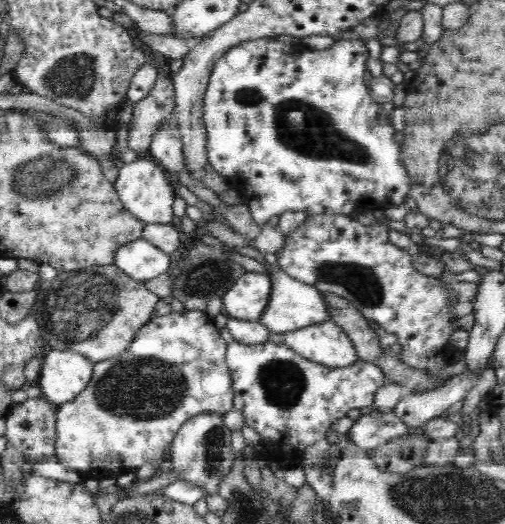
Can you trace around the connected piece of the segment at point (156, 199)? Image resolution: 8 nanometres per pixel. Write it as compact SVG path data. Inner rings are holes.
M141 158L141 160L132 161L131 164L119 163L119 167L120 170L114 185L126 209L146 224L173 223L174 215L171 206L173 206L173 198L176 198L177 195L173 192L171 184L167 182L165 172L157 166L157 159Z

